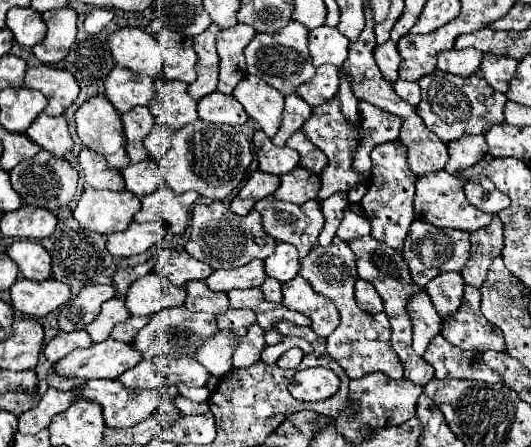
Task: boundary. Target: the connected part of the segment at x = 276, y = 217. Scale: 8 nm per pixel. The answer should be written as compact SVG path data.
M269 195L255 203L255 209L261 213L265 233L277 241L295 245L301 259L315 247L323 229L323 213L317 199L295 205Z

